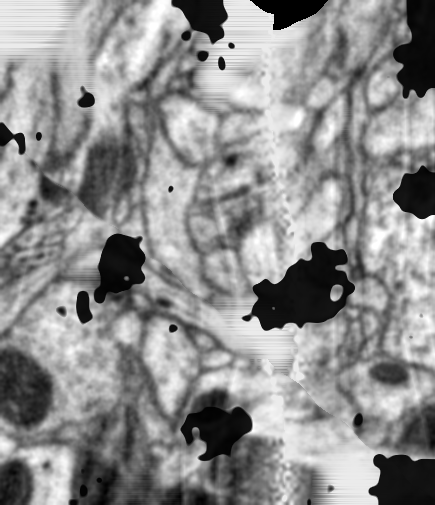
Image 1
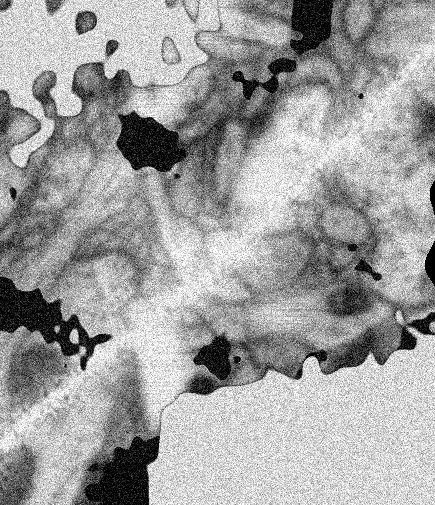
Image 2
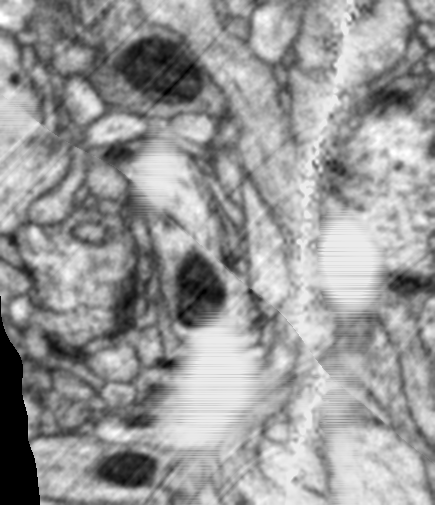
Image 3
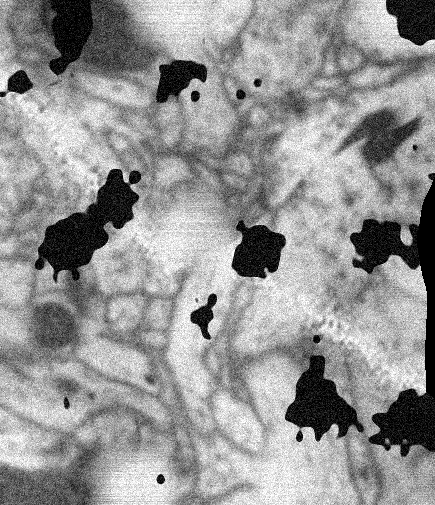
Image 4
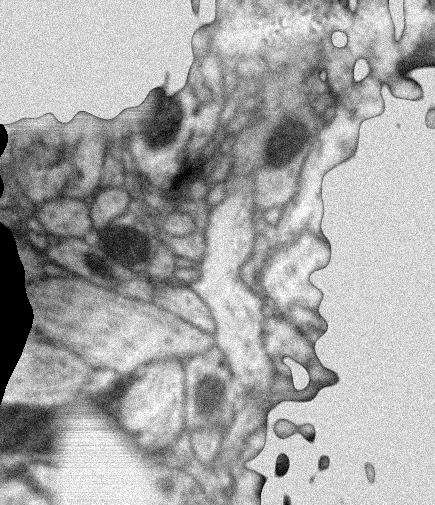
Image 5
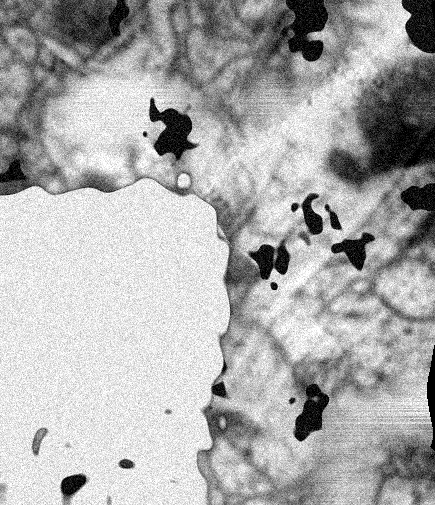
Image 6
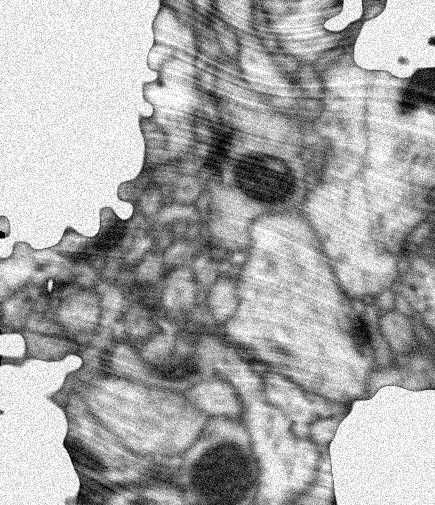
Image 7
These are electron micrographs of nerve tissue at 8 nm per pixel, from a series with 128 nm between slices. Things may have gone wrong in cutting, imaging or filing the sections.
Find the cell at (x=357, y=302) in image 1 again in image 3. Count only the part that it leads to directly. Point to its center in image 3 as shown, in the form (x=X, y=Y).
(x=119, y=364)

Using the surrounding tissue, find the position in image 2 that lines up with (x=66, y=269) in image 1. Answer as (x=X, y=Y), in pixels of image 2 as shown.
(x=75, y=243)

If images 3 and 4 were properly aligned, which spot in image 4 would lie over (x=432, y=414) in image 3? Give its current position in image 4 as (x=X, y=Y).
(x=377, y=408)

